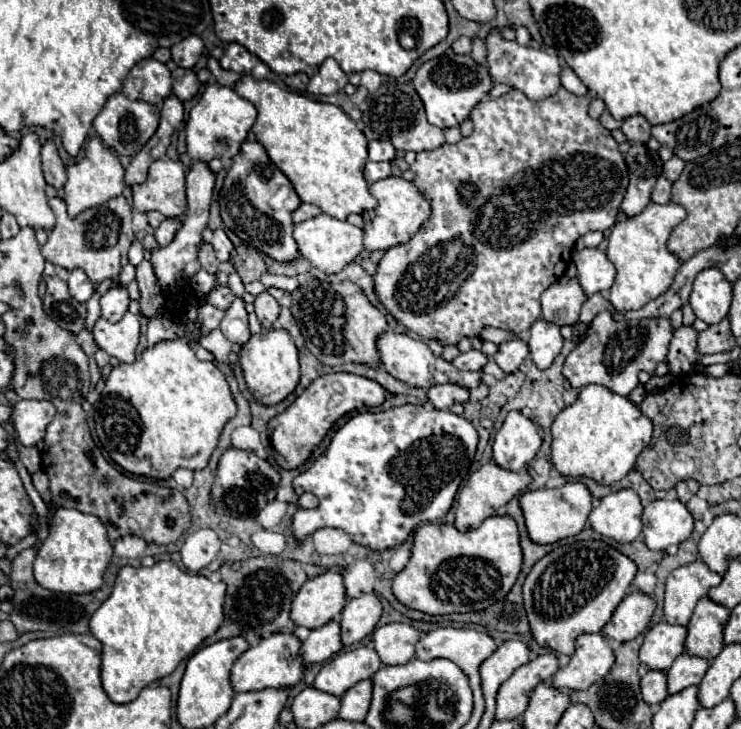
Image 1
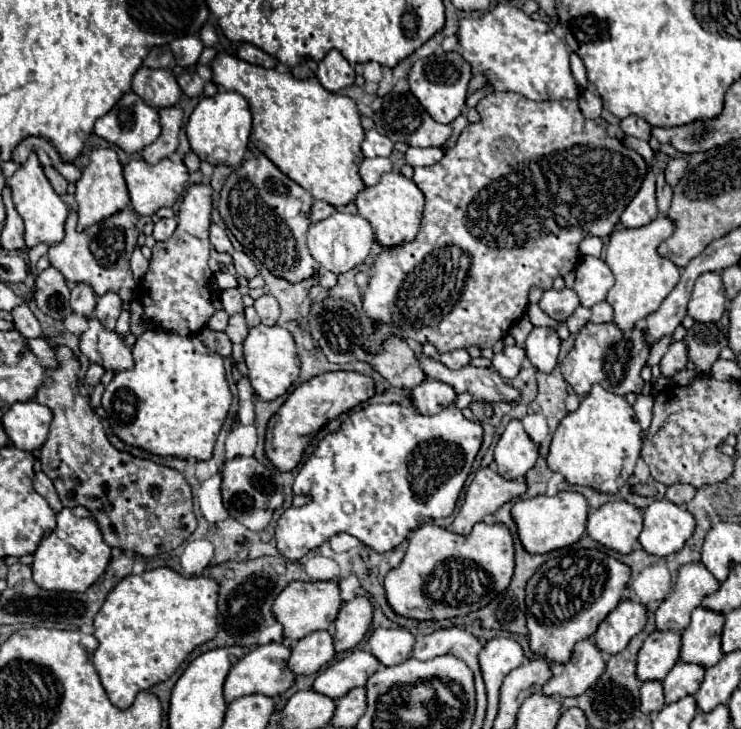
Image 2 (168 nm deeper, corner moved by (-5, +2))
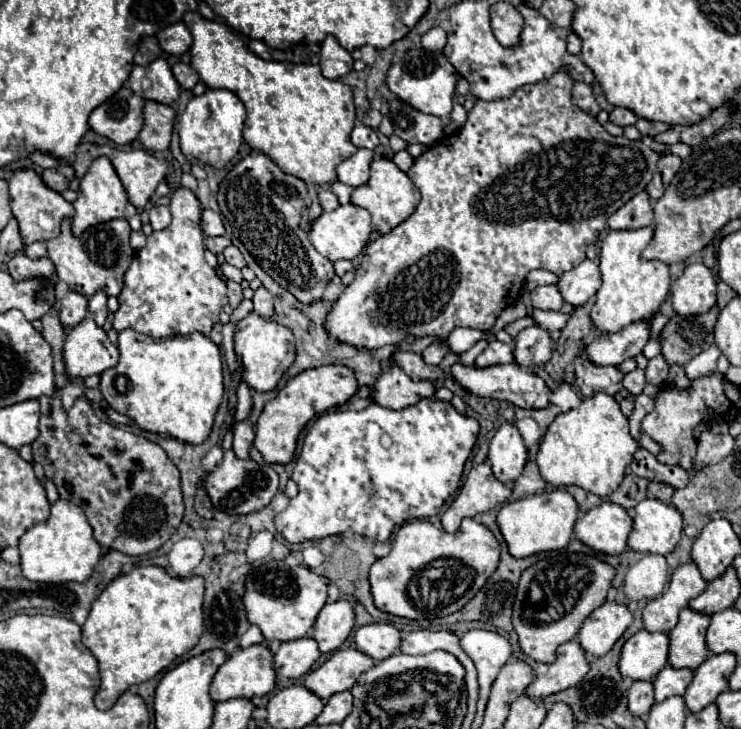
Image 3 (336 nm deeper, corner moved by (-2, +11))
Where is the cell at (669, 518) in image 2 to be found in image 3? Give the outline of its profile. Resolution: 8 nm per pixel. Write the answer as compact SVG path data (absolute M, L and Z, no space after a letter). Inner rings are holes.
M645 498L635 506L633 530L627 546L637 552L669 554L679 542L683 516L673 504Z

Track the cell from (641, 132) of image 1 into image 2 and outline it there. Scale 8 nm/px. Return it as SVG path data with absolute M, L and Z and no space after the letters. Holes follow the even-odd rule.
M630 115L630 117L622 119L620 127L626 135L632 135L632 137L638 137L638 139L644 139L644 141L650 139L650 125L642 117Z

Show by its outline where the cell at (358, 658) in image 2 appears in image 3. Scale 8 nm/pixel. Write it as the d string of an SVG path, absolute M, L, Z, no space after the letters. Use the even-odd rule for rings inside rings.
M339 648L327 662L305 676L305 686L321 700L329 700L337 692L351 690L357 678L373 664L375 660L357 648Z

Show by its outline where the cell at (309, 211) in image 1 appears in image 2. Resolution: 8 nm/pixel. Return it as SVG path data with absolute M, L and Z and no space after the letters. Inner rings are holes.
M314 201L314 205L312 205L312 215L310 215L310 219L316 223L316 221L322 221L322 219L326 219L326 217L330 217L332 213L334 213L336 209L330 205L330 203L326 203L326 201Z

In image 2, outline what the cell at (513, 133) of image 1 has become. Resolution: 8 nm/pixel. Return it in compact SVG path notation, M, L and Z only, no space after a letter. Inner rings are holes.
M492 93L484 97L478 105L476 111L480 113L478 123L470 123L456 147L446 149L444 157L430 165L430 167L416 167L412 181L418 185L418 189L426 197L426 207L424 207L424 219L420 225L418 235L410 243L402 243L396 247L386 247L382 253L376 255L374 259L374 271L368 281L368 289L362 295L362 309L364 313L376 323L376 325L390 325L398 327L402 331L404 339L414 339L416 343L432 343L440 353L454 351L454 349L466 349L466 347L492 347L496 341L504 339L508 333L510 325L518 321L528 307L528 291L534 285L540 285L542 289L550 289L552 281L556 277L564 277L566 273L574 271L578 265L578 245L586 235L596 235L596 237L608 237L614 225L618 223L622 211L626 205L634 199L638 193L646 173L648 165L646 161L632 149L626 149L618 139L612 139L606 135L606 121L604 119L586 119L580 113L578 101L570 99L560 99L560 101L544 101L536 103L520 93Z

